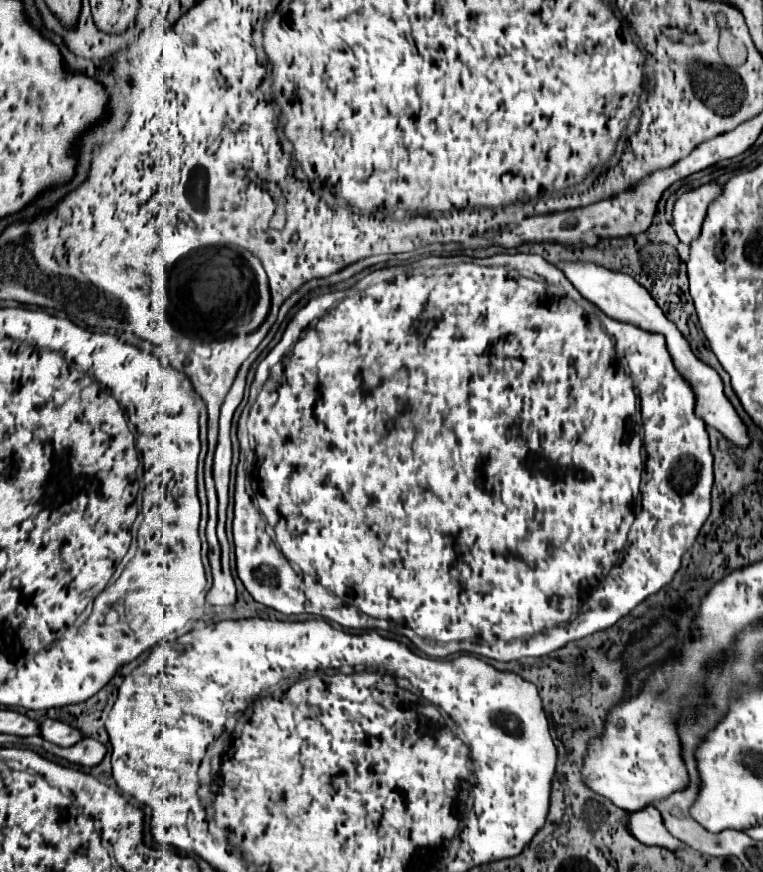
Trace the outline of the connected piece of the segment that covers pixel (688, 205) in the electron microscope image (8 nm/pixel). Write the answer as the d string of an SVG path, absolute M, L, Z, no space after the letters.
M704 184L676 198L672 208L672 220L674 220L672 226L684 244L690 244L700 234L706 208L718 194L720 194L718 184Z

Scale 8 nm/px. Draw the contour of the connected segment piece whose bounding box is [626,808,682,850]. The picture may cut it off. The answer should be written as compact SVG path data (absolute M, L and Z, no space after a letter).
M654 808L630 812L626 820L626 830L644 846L662 846L668 850L676 850L682 846L678 840L672 840L668 832L664 832L664 824L660 824L660 814Z

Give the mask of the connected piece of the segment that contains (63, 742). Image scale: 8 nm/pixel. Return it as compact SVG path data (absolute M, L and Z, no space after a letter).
M44 720L44 722L42 722L42 738L48 740L48 742L52 742L52 744L70 748L70 746L78 744L80 740L84 740L84 734L82 734L78 728L68 726L68 724L64 724L64 722Z

